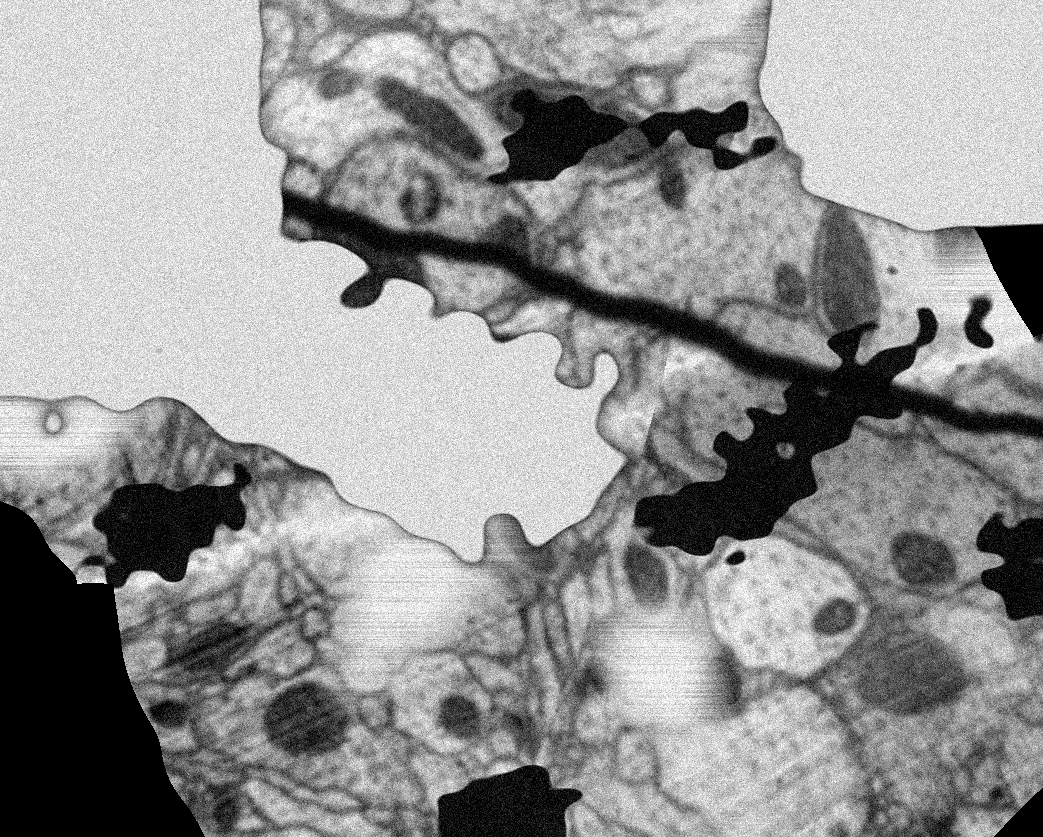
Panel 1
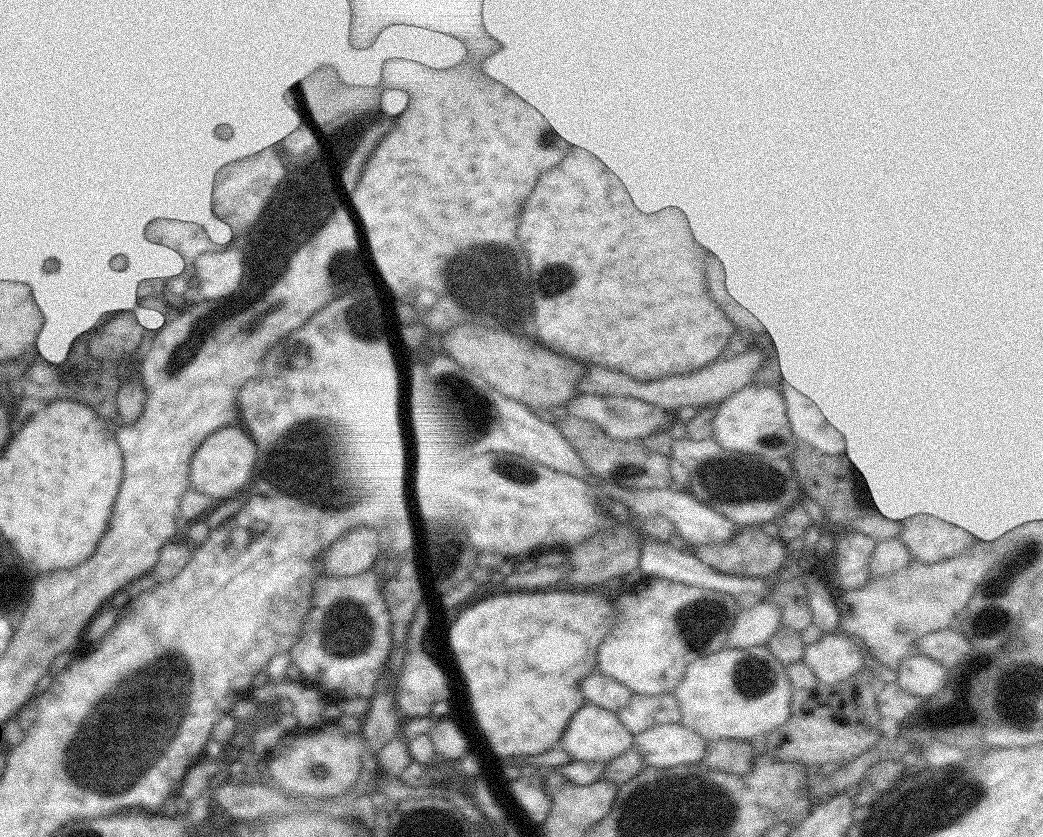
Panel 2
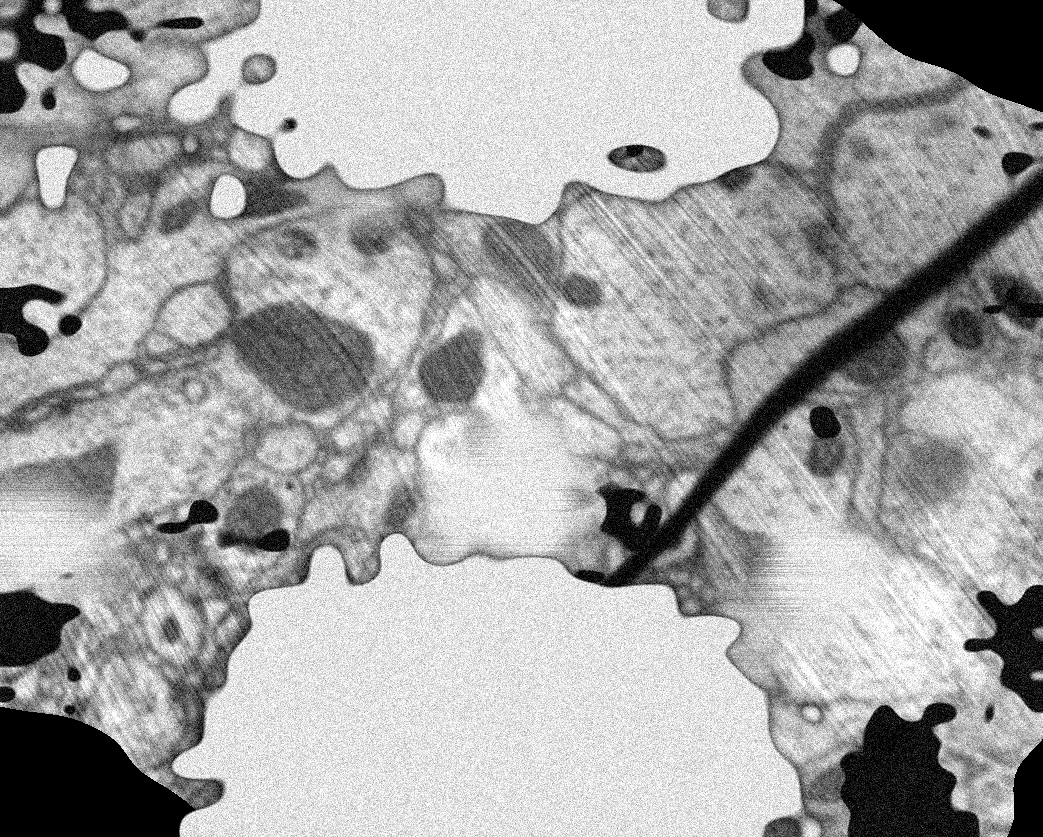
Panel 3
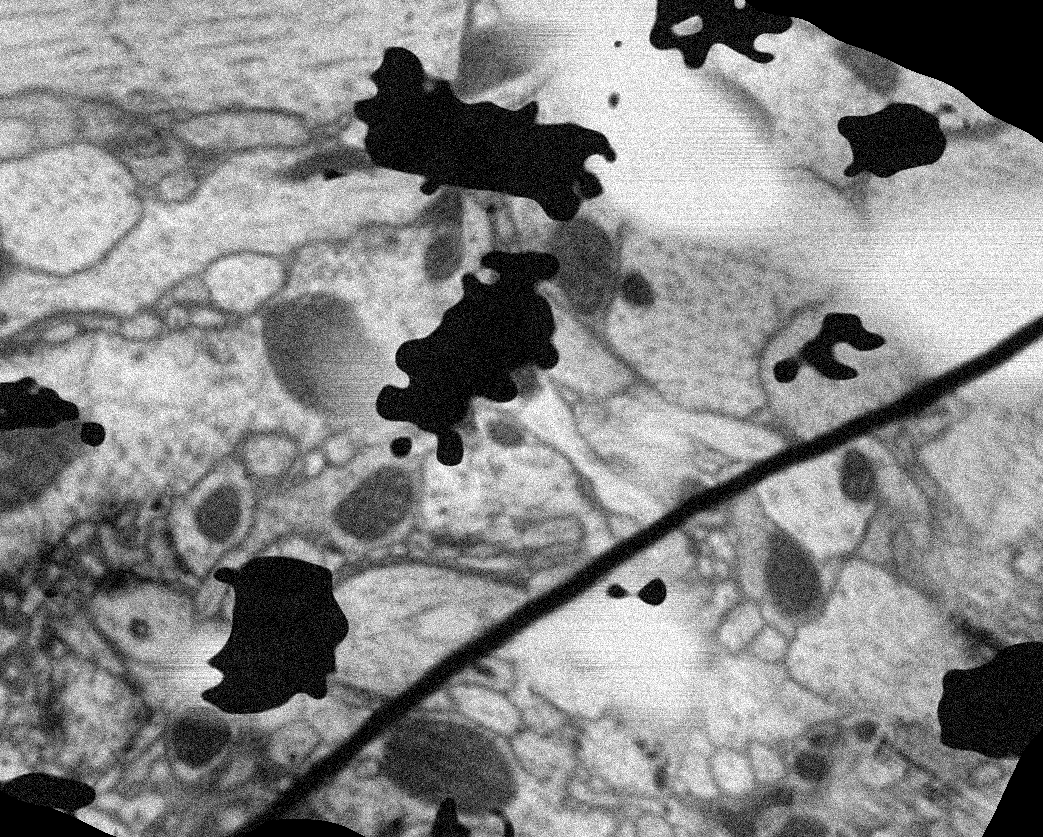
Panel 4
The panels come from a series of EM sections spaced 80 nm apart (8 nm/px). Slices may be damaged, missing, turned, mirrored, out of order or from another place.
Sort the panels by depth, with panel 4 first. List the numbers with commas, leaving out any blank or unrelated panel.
4, 2, 3, 1

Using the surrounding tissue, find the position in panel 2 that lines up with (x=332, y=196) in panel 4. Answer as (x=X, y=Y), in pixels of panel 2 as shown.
(x=233, y=347)

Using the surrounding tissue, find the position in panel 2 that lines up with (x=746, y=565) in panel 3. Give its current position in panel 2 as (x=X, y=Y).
(x=850, y=479)

